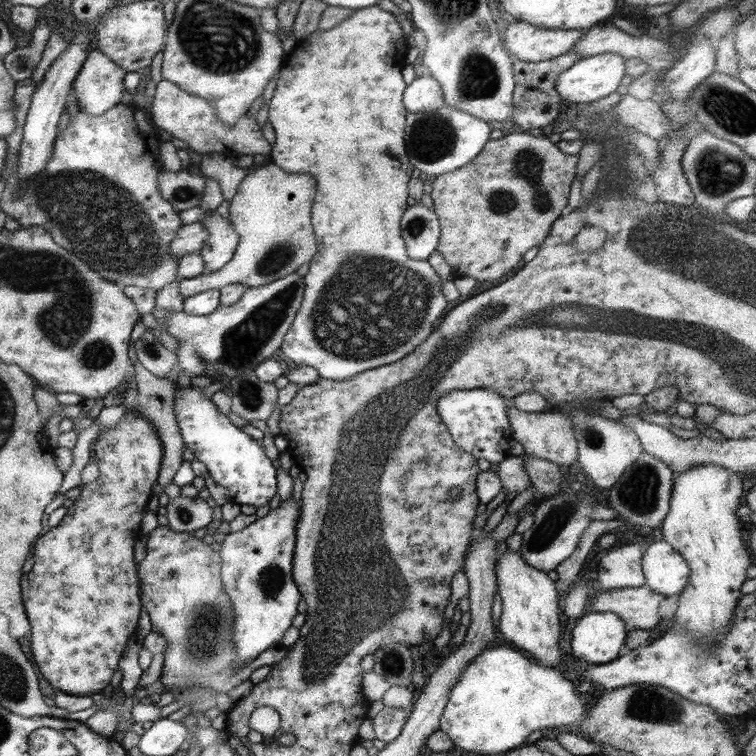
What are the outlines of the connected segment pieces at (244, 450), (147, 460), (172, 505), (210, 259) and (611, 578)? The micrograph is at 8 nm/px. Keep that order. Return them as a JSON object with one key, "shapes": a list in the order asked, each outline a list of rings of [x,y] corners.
{"shapes":[[[[176,384],[174,415],[185,446],[193,452],[195,460],[206,466],[213,480],[229,490],[230,501],[257,509],[268,504],[277,494],[276,463],[266,456],[256,440],[234,426],[228,416],[224,416],[214,406],[214,401],[206,398],[200,389],[194,385],[182,389]]],[[[136,407],[128,408],[116,427],[98,437],[95,451],[95,462],[100,469],[98,480],[83,484],[80,497],[67,509],[63,521],[38,538],[32,570],[21,578],[22,600],[31,624],[34,664],[56,690],[74,696],[103,692],[119,669],[126,643],[138,630],[143,610],[133,546],[140,535],[143,514],[154,496],[153,486],[158,480],[163,455],[156,429],[136,413]]],[[[174,498],[167,504],[168,527],[174,532],[192,533],[212,522],[212,507],[202,498]]],[[[209,211],[201,223],[208,231],[203,247],[198,251],[204,261],[204,273],[216,272],[232,260],[239,243],[239,234],[231,220],[216,211]]],[[[638,544],[622,545],[609,549],[602,555],[598,567],[600,590],[617,588],[638,588],[645,585],[645,576],[641,569],[642,547]]]]}

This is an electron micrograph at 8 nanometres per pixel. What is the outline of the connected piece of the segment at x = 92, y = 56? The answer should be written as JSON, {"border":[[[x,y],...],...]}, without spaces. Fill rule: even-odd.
{"border":[[[95,48],[88,49],[80,70],[72,81],[72,95],[78,101],[79,110],[90,116],[100,116],[108,112],[113,106],[120,104],[119,102],[126,91],[124,86],[125,74],[126,72],[103,52]]]}

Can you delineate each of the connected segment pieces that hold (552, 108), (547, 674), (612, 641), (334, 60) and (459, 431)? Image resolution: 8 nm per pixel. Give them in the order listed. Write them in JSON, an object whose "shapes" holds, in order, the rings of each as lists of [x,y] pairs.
{"shapes":[[[[572,50],[550,60],[542,62],[522,62],[512,58],[515,89],[513,90],[513,109],[511,120],[522,126],[526,132],[532,128],[548,126],[560,114],[561,96],[556,92],[556,79],[561,72],[567,71],[581,56]]],[[[498,644],[479,654],[461,672],[458,684],[449,694],[440,730],[448,734],[455,748],[464,754],[507,753],[526,744],[526,738],[536,730],[564,727],[583,721],[587,710],[584,696],[576,692],[572,682],[566,680],[560,672],[556,672],[552,667],[532,663],[512,647]]],[[[586,612],[574,623],[571,644],[582,663],[608,664],[625,651],[625,622],[611,612]]],[[[376,5],[366,9],[358,9],[354,15],[344,19],[344,22],[337,24],[334,28],[327,31],[317,29],[307,38],[298,40],[297,45],[286,55],[281,69],[277,72],[276,89],[268,104],[267,121],[274,129],[276,137],[275,144],[268,154],[271,162],[289,173],[308,172],[318,182],[318,196],[315,196],[312,205],[311,218],[318,252],[309,262],[308,273],[303,277],[305,282],[303,301],[289,331],[284,335],[280,349],[297,366],[305,365],[314,368],[321,378],[328,381],[350,380],[362,372],[384,367],[404,359],[406,354],[410,354],[420,342],[424,342],[434,332],[436,328],[434,324],[442,318],[444,308],[448,306],[448,301],[442,292],[443,282],[440,276],[428,261],[415,261],[407,255],[407,248],[401,235],[401,220],[409,207],[408,185],[412,179],[410,175],[415,169],[408,158],[405,144],[405,128],[409,112],[402,106],[403,94],[407,87],[404,79],[402,79],[402,68],[406,65],[405,58],[409,48],[407,39],[400,28],[400,23],[394,14],[385,12]]],[[[492,389],[452,390],[444,394],[436,403],[436,411],[443,424],[448,428],[453,441],[476,459],[484,458],[495,467],[510,456],[509,448],[513,440],[508,423],[508,405],[510,401]]]]}

